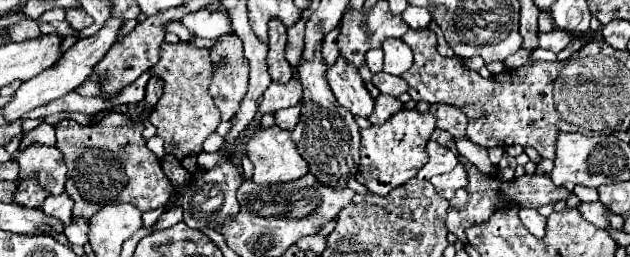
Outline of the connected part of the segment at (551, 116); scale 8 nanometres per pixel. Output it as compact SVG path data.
M408 29L402 41L414 51L412 67L400 75L408 83L408 95L414 101L428 101L430 105L448 103L462 109L468 117L466 136L480 147L508 147L518 143L534 147L544 159L554 159L556 137L566 133L566 129L556 129L554 107L554 77L562 69L560 61L526 61L518 69L484 79L476 71L464 69L460 57L442 57L436 51L436 35L430 29Z

